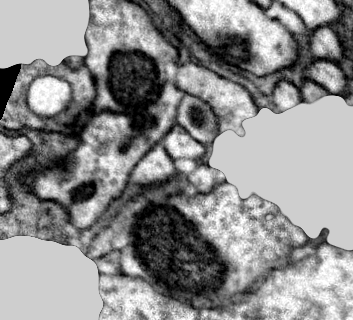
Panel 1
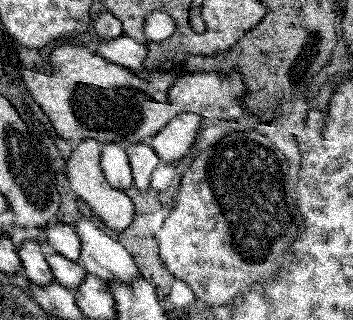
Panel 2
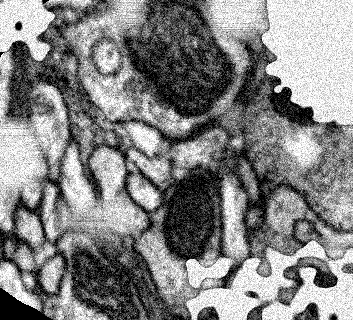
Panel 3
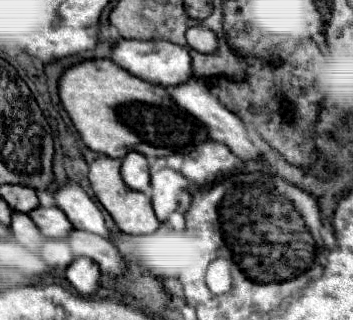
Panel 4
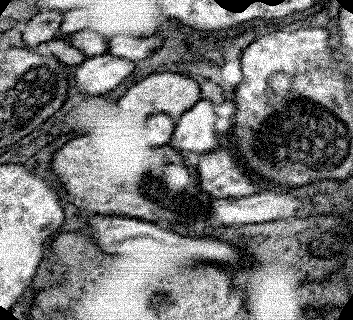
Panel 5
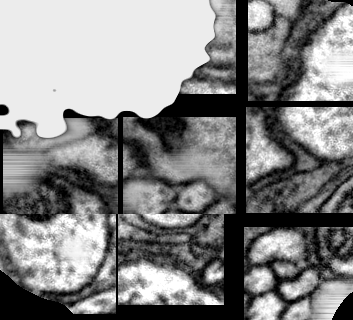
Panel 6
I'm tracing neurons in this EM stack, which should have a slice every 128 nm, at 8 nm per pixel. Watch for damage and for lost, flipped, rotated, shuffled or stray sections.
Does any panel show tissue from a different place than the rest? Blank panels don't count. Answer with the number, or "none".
none

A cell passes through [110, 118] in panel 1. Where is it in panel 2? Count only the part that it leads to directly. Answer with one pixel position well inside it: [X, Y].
[195, 99]

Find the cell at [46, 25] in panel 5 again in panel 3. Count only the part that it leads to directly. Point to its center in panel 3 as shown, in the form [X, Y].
[18, 253]

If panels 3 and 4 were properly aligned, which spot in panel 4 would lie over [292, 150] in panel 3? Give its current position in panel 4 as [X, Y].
[248, 69]

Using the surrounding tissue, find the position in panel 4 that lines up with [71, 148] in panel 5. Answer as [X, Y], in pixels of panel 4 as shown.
[81, 112]

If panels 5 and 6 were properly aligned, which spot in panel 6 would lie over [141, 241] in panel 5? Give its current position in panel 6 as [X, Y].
[218, 66]

